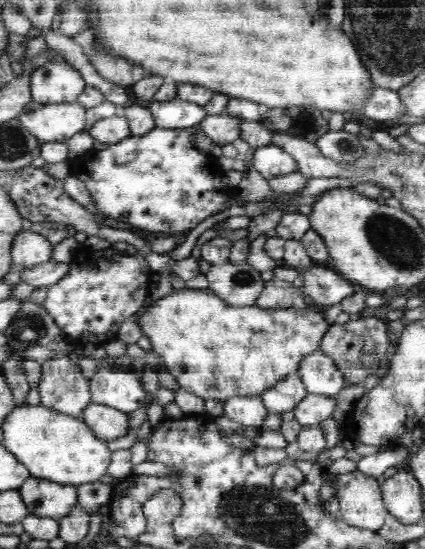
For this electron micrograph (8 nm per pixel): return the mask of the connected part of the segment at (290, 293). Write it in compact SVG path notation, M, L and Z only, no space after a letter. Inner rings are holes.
M275 278L265 281L264 292L260 294L256 305L267 309L285 307L295 310L303 310L307 306L299 286Z

